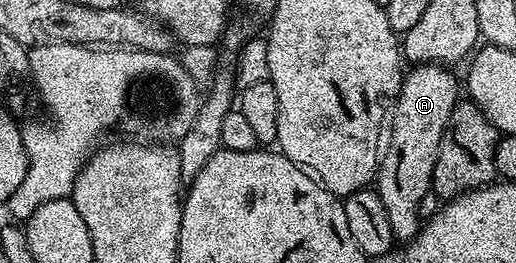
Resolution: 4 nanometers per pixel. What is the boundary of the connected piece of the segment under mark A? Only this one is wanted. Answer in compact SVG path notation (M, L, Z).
M413 65L410 70L410 73L408 70L404 74L401 89L391 109L387 144L380 154L375 178L377 194L379 199L383 199L383 207L387 207L387 215L391 219L391 231L401 243L408 243L423 224L423 217L417 212L420 211L425 196L430 196L439 143L451 119L451 111L459 100L458 78L456 81L446 66Z

